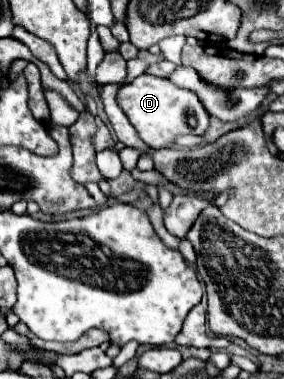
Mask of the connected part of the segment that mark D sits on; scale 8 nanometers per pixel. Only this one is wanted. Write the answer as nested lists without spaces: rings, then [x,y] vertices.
[[[143,74],[119,90],[117,102],[139,132],[141,140],[151,148],[165,148],[173,144],[175,136],[203,134],[209,126],[209,114],[205,112],[197,94],[191,94],[191,90],[187,88],[175,86],[167,78]]]

